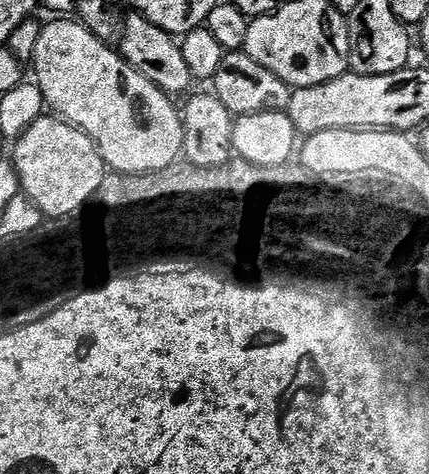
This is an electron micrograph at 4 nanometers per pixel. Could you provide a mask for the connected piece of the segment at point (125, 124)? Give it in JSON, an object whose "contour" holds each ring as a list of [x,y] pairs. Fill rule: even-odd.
{"contour":[[[57,17],[52,21],[54,21],[54,23],[48,24],[48,22],[46,22],[44,26],[42,26],[41,32],[39,33],[39,41],[36,42],[31,62],[31,71],[33,69],[34,73],[37,74],[37,76],[35,76],[35,82],[45,94],[46,104],[48,104],[52,110],[54,107],[54,109],[58,111],[54,112],[56,112],[62,120],[72,123],[73,126],[78,127],[80,131],[86,131],[91,137],[91,141],[99,149],[99,153],[105,158],[106,168],[112,169],[114,172],[123,175],[145,175],[149,171],[161,171],[164,167],[170,167],[172,163],[178,162],[179,156],[182,154],[185,146],[185,129],[183,126],[182,112],[178,110],[178,108],[177,111],[173,108],[174,100],[170,98],[166,92],[162,91],[160,87],[155,86],[150,79],[143,77],[143,73],[138,71],[136,67],[125,62],[110,44],[92,35],[92,33],[86,29],[84,23],[80,21],[68,23],[71,21],[65,17]]]}

